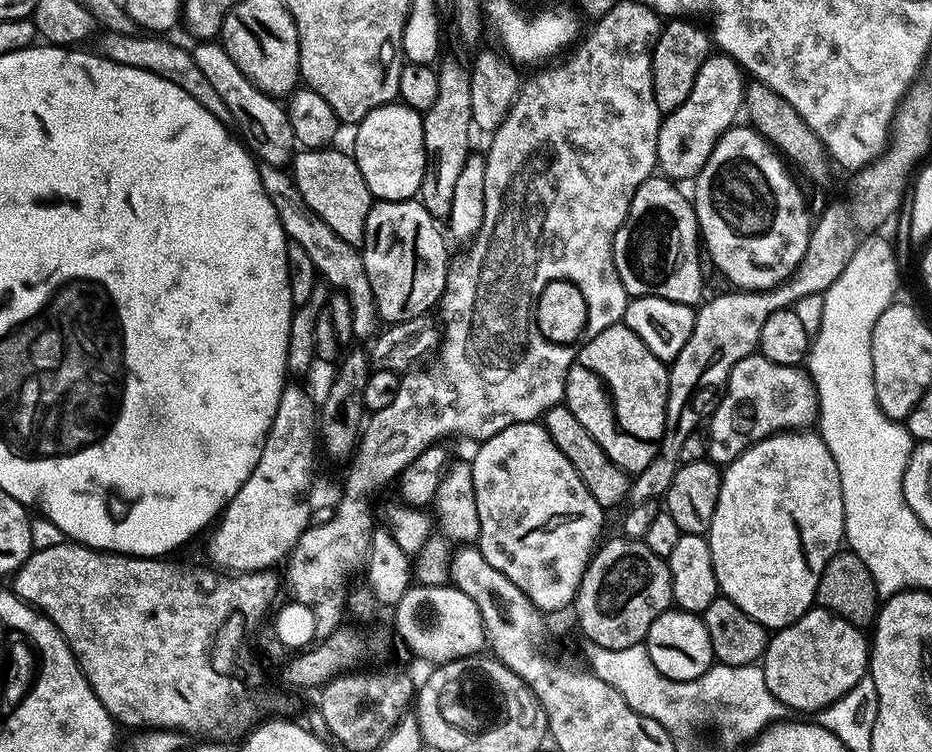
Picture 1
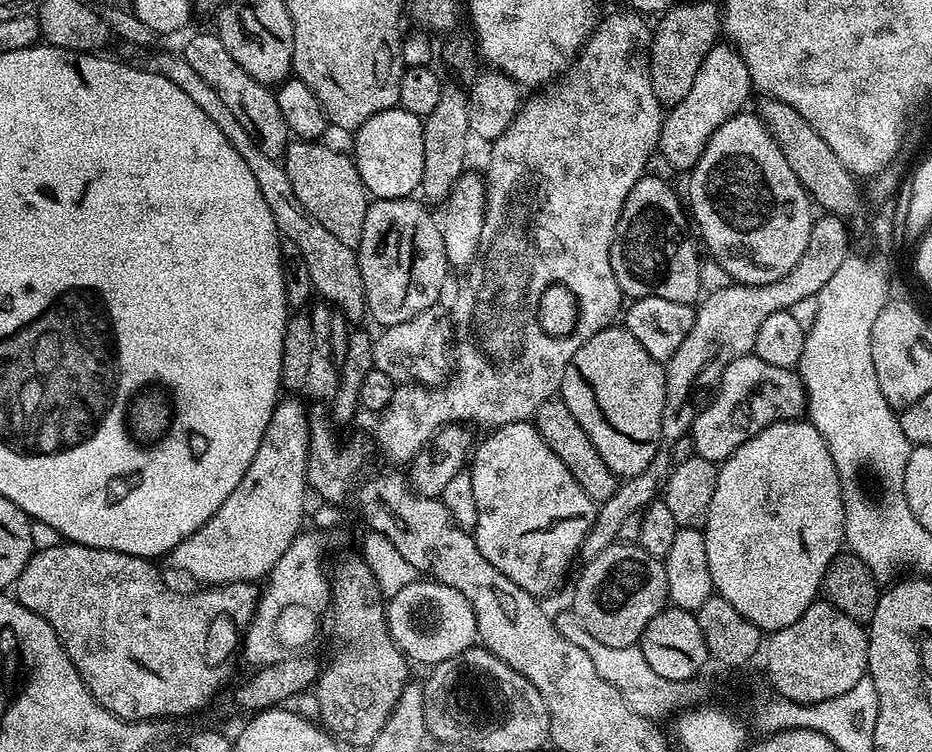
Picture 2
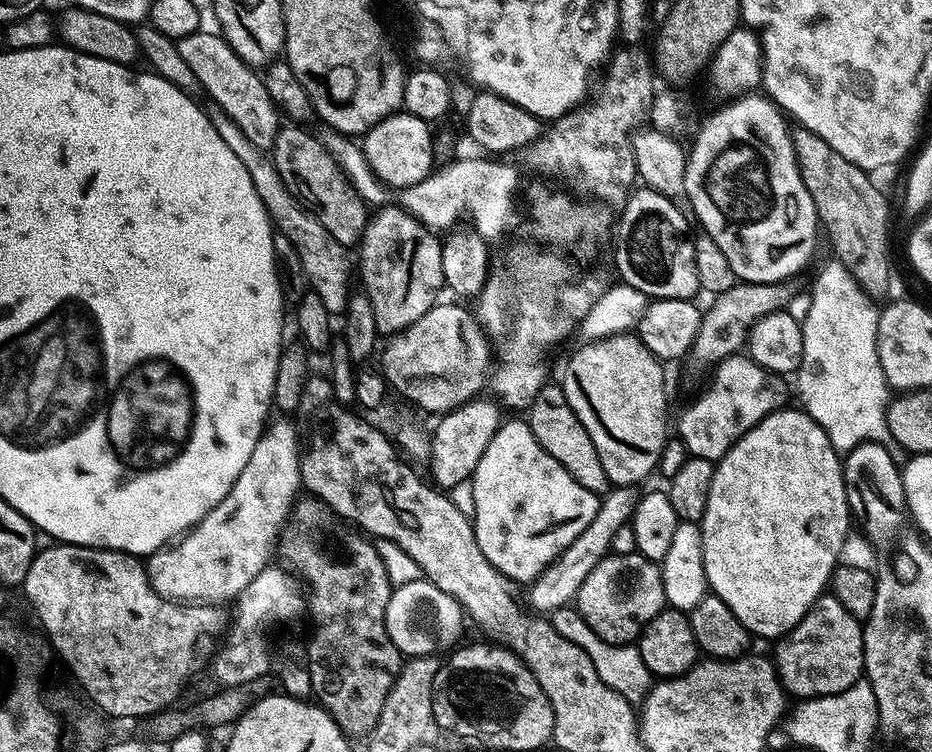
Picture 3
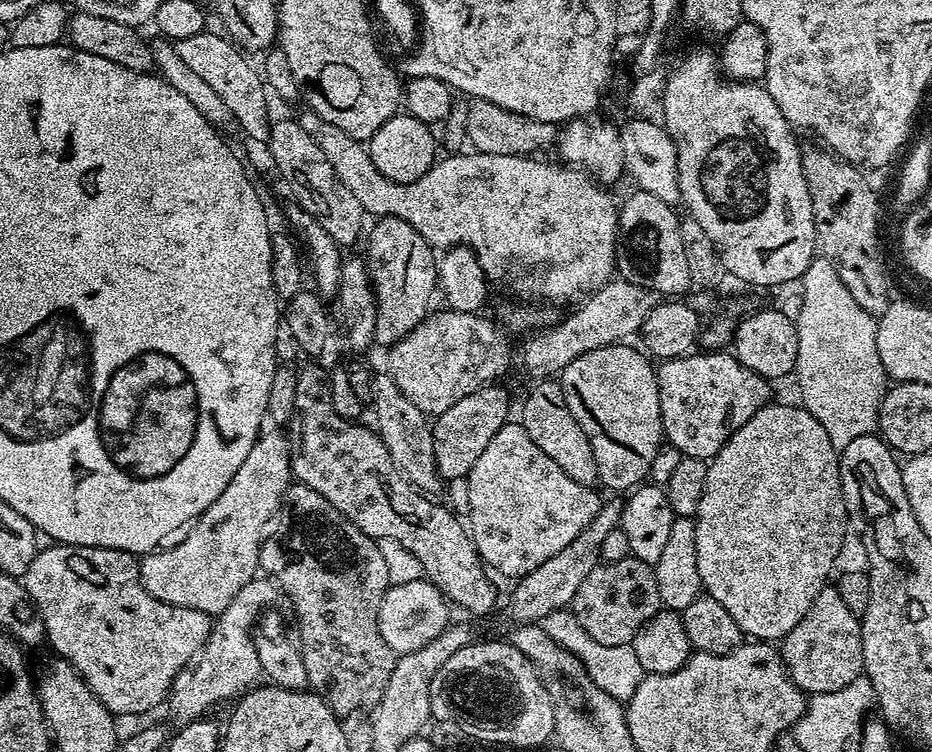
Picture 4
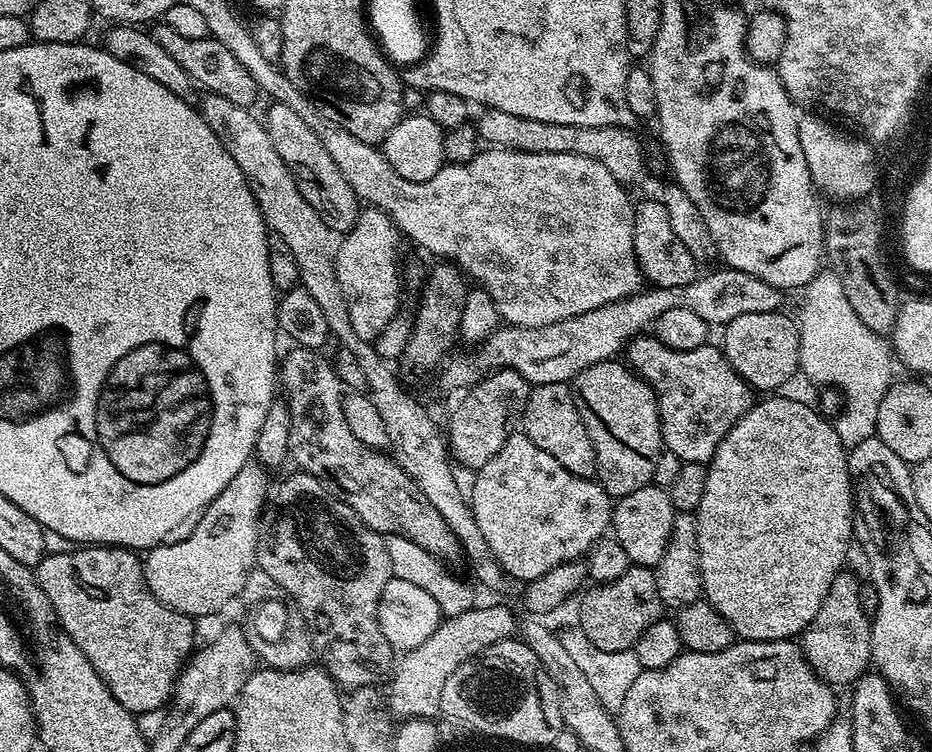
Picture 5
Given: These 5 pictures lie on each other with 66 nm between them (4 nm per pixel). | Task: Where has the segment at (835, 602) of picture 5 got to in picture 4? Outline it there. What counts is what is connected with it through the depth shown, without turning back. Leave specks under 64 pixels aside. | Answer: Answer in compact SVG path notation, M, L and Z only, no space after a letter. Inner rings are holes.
M825 586L818 593L802 622L798 622L798 626L794 626L794 630L790 630L782 641L788 677L800 687L801 692L815 694L842 690L842 686L850 686L854 678L862 675L864 659L860 622L861 617L842 600L839 587Z

